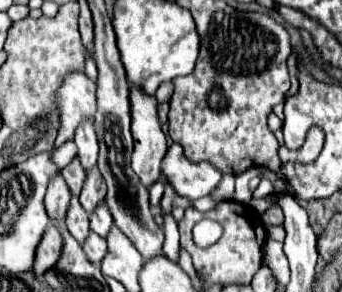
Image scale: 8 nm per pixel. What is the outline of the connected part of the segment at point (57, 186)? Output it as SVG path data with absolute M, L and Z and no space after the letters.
M58 175L50 181L44 201L46 201L48 217L56 219L56 221L64 221L66 211L68 211L68 203L70 203L70 189L68 189L66 181L62 179L62 175Z

